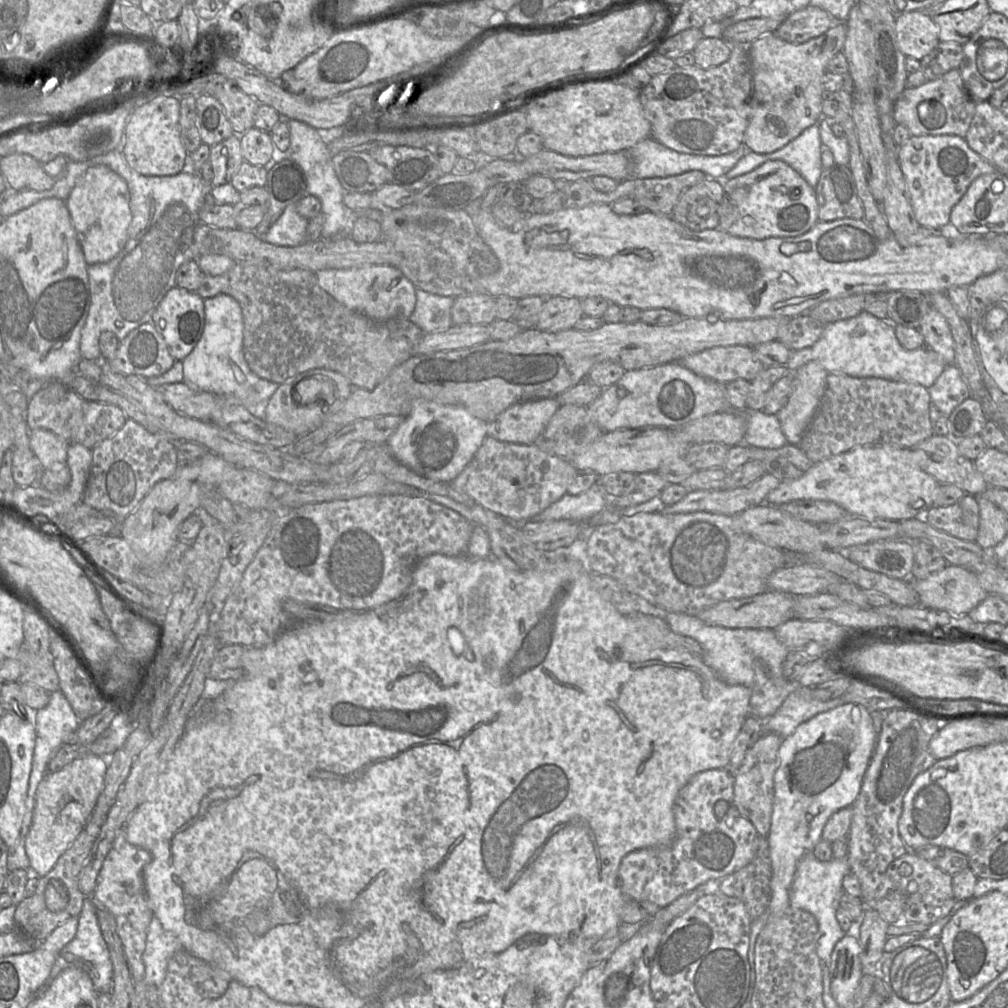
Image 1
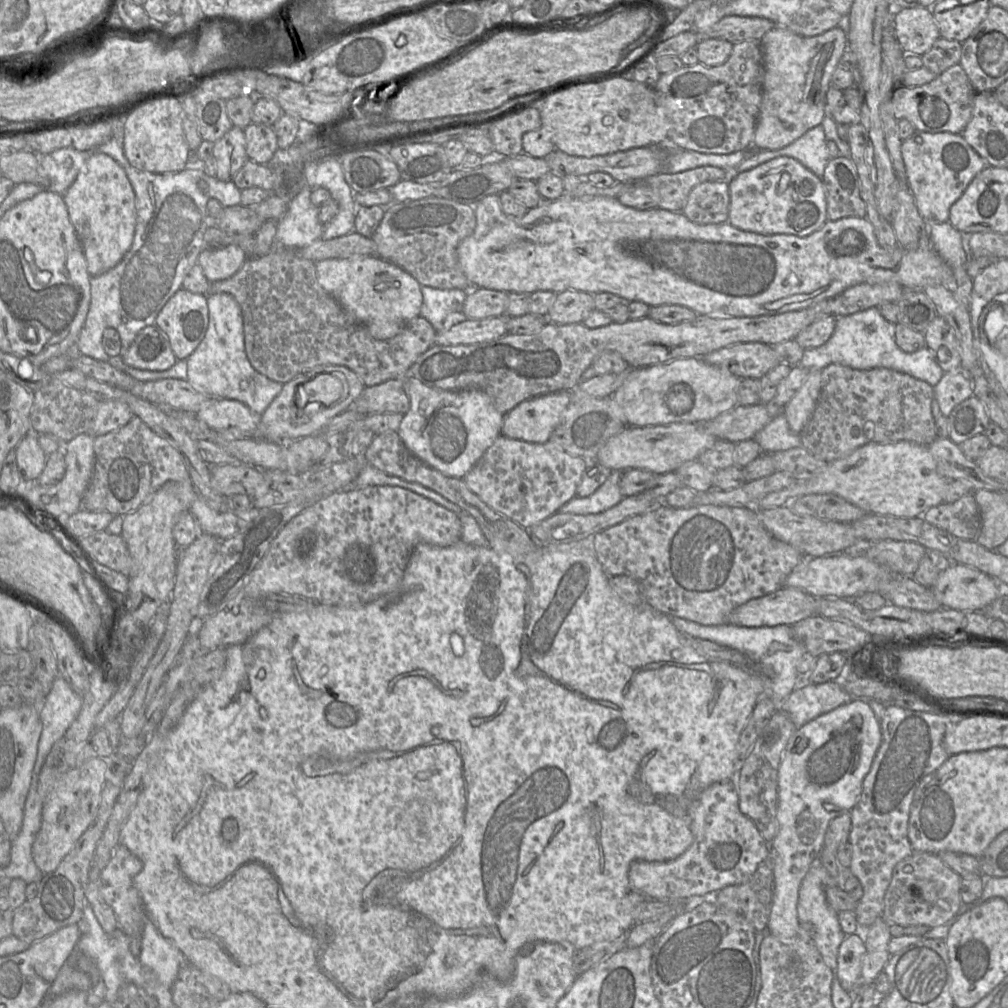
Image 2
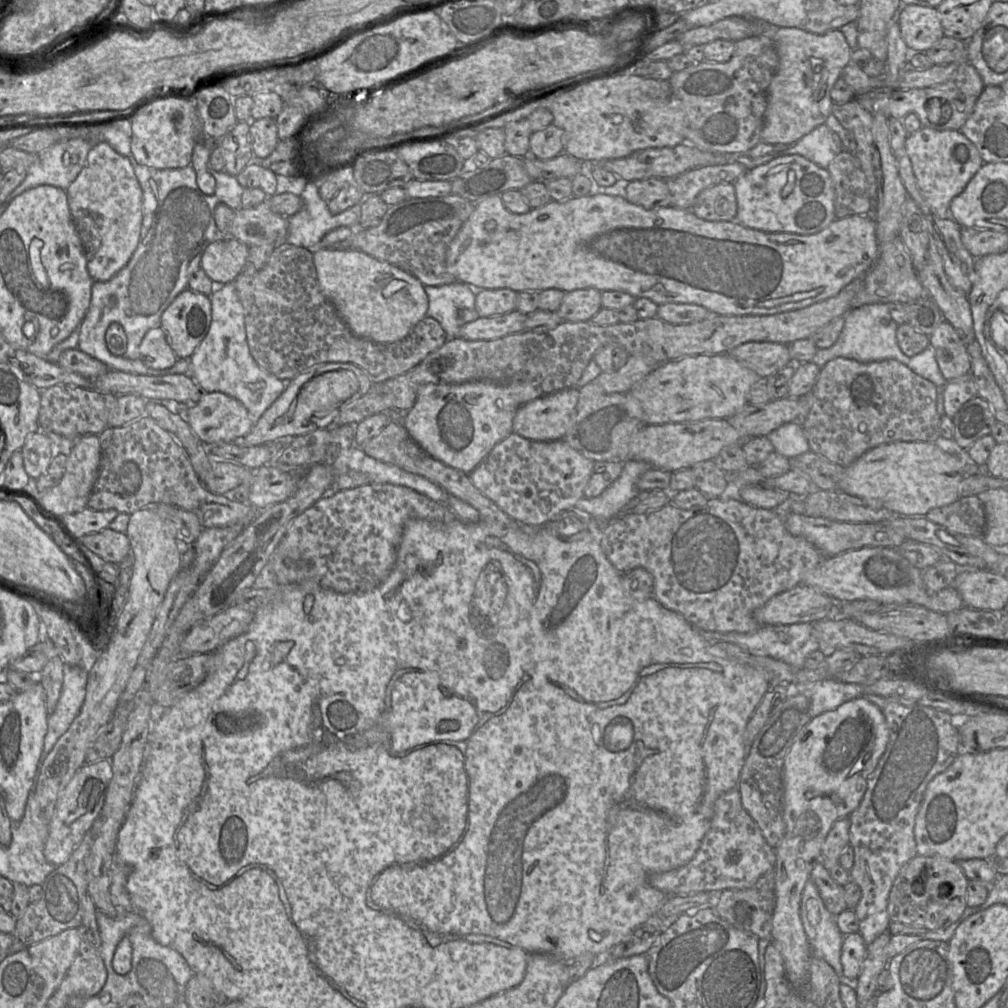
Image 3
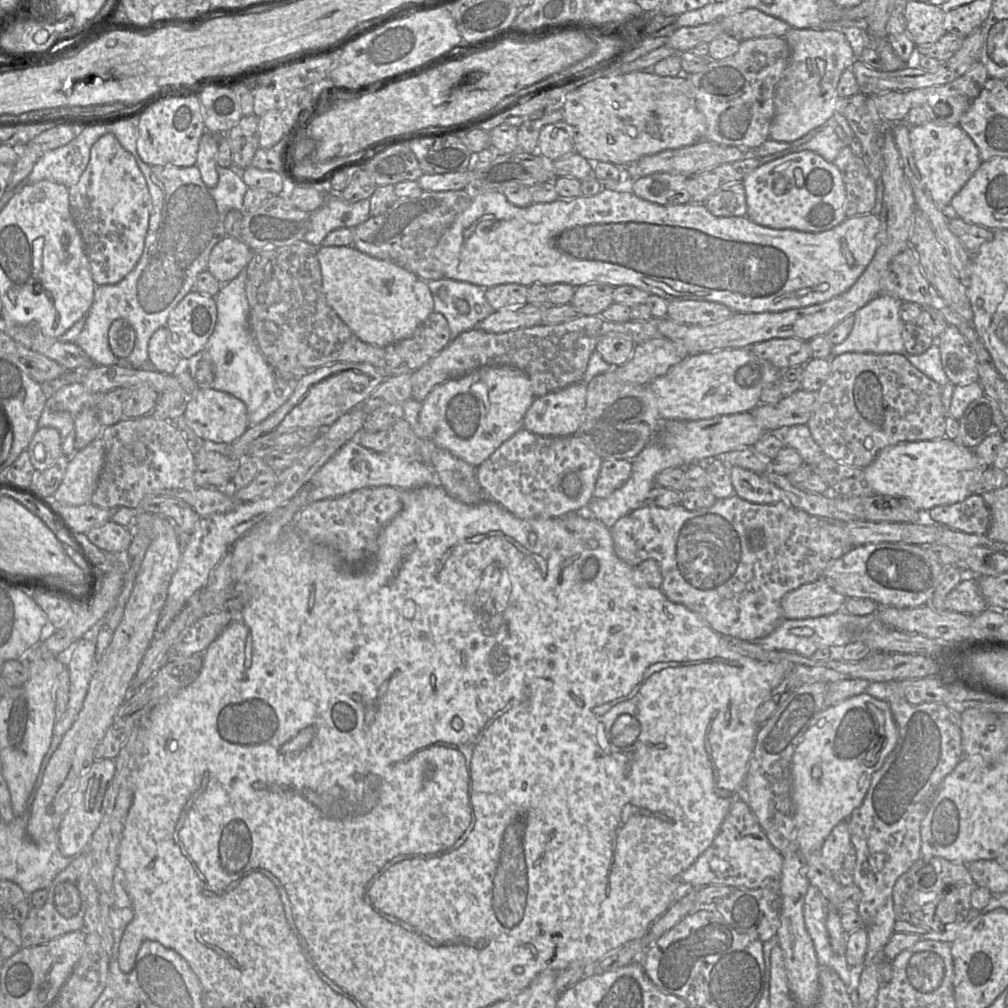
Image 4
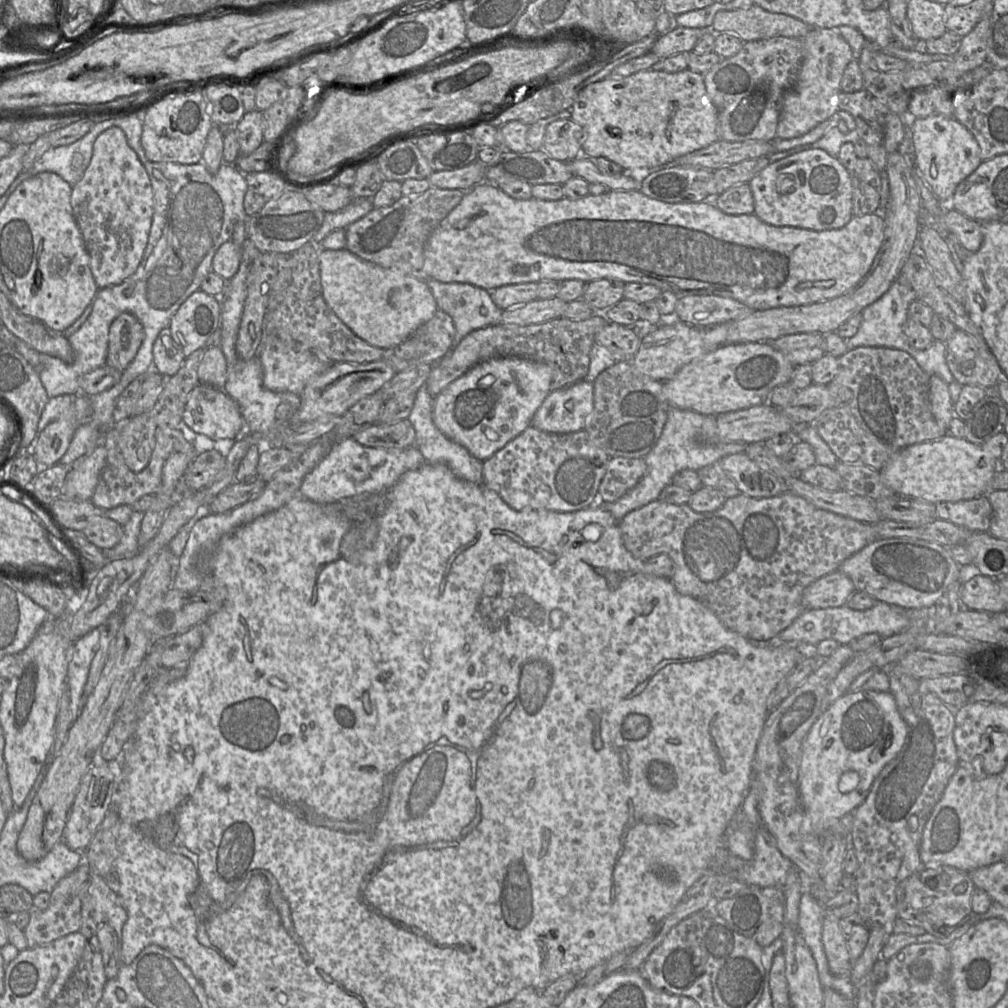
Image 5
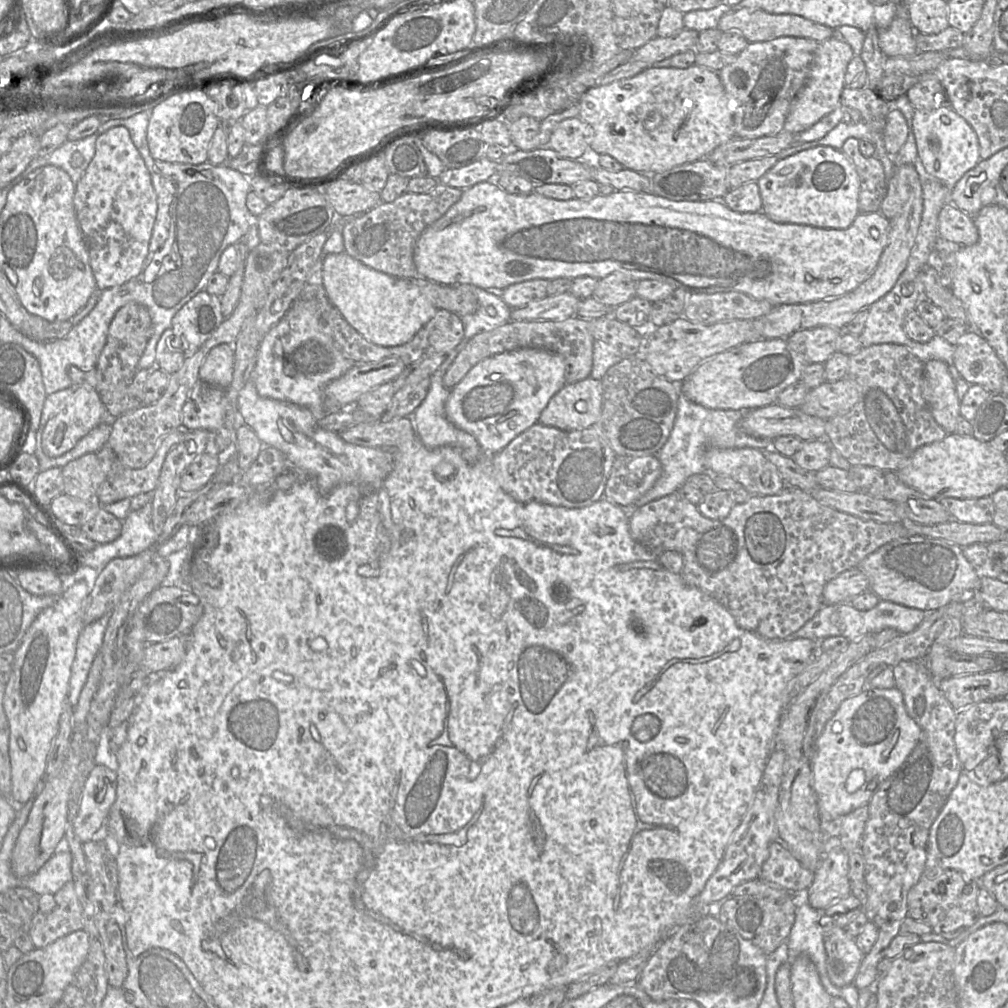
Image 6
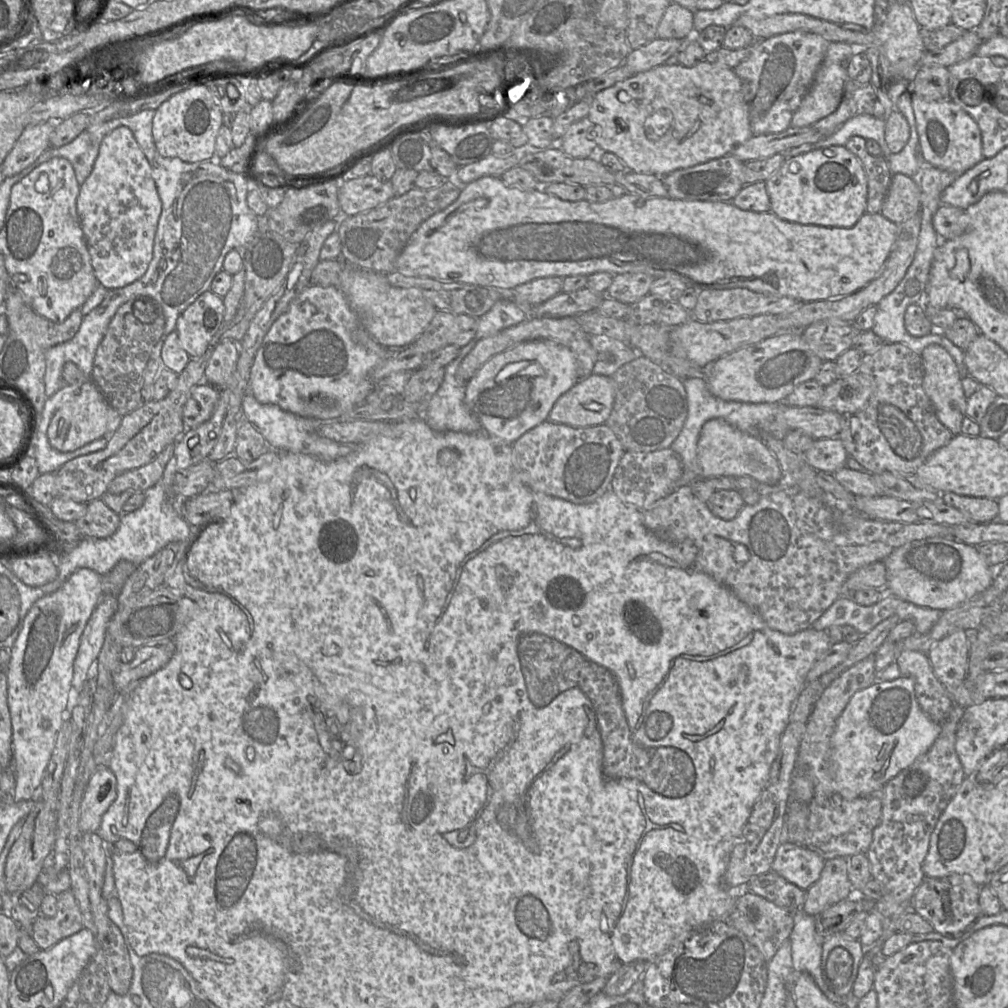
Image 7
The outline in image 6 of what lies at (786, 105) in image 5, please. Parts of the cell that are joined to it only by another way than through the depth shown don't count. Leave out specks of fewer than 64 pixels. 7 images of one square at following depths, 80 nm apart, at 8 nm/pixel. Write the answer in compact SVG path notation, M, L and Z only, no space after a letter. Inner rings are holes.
M833 35L819 43L806 82L790 106L784 131L799 134L841 106L841 95L845 88L845 73L853 57L852 47L839 36Z

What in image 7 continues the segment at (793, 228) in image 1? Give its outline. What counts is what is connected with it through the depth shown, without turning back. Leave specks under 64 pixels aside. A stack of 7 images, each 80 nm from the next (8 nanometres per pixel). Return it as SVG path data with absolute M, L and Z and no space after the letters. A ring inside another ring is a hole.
M831 146L787 158L765 181L771 212L801 225L850 228L866 211L867 176L860 160L845 146Z

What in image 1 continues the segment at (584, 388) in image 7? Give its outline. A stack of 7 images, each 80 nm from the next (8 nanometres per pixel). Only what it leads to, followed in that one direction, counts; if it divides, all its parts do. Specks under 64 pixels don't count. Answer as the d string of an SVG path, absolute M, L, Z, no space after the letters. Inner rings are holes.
M556 397L514 404L487 423L487 436L509 443L532 444L560 406Z

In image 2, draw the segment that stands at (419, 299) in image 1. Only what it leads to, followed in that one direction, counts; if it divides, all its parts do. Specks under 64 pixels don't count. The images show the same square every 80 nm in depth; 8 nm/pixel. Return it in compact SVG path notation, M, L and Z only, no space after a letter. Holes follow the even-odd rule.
M421 286L423 303L420 316L427 319L438 333L467 320L463 306L468 291L463 289L438 289Z

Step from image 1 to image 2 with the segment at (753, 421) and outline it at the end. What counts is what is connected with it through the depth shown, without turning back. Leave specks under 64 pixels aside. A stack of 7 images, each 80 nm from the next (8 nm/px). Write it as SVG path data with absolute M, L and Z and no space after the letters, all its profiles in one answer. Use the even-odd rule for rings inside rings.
M783 413L775 416L764 428L758 431L754 439L763 452L774 453L802 446L801 436L793 432Z

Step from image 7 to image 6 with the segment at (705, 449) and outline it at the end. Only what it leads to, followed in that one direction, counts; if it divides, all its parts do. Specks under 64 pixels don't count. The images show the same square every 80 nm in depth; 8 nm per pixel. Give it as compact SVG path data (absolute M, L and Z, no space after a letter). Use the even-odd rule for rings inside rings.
M713 448L705 454L706 471L735 479L752 496L777 495L787 486L776 466L757 448Z

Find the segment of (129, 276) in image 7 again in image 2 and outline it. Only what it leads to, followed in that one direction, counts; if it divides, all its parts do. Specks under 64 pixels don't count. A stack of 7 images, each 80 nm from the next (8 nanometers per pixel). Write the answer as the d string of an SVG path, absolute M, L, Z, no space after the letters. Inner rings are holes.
M105 153L92 155L63 195L81 242L91 277L114 268L131 248L135 227L135 192L122 166Z

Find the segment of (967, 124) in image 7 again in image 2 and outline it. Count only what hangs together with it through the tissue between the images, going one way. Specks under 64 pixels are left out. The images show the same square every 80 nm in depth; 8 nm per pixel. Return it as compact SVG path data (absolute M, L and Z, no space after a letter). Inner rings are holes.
M915 131L902 141L907 186L915 199L917 209L925 220L949 221L950 207L962 195L972 179L989 164L964 139L951 132Z

